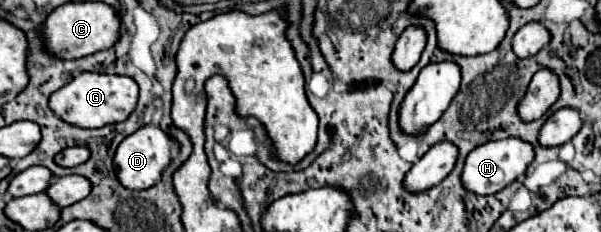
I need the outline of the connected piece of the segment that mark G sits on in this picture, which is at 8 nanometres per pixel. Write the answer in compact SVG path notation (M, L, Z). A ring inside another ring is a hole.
M81 73L71 83L61 87L49 97L49 107L63 121L77 127L103 127L109 123L125 121L137 105L137 83L125 75Z

